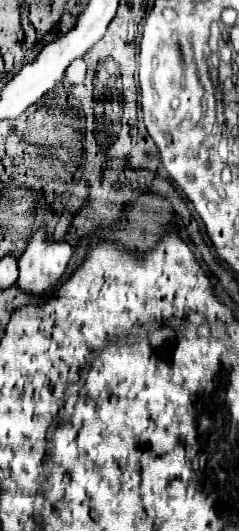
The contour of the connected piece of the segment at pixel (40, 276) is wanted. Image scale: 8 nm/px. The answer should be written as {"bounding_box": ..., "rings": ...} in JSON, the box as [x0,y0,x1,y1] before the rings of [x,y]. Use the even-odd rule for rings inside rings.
{"bounding_box":[17,231,73,297],"rings":[[[37,231],[19,259],[17,289],[29,297],[43,297],[59,283],[71,257],[73,247],[67,241],[47,243],[43,231]]]}

